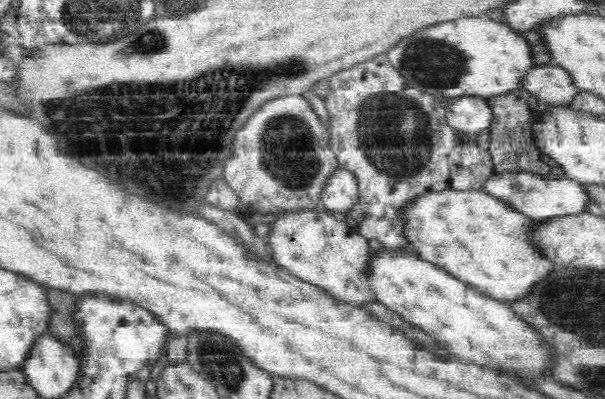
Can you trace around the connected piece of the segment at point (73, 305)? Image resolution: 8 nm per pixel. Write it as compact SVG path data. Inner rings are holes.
M50 288L47 292L53 308L48 333L61 343L70 346L78 358L86 356L88 341L84 339L84 333L76 319L78 297L75 295L73 299L73 293L55 288Z

